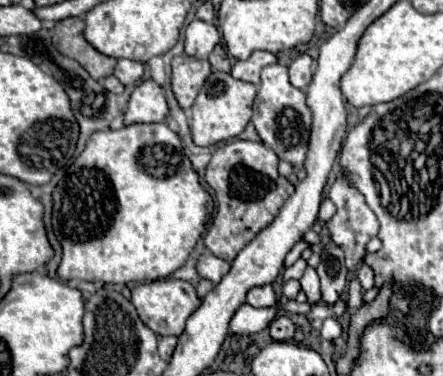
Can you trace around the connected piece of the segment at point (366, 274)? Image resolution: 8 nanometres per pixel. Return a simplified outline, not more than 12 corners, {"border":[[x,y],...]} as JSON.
{"border":[[368,264],[358,266],[358,274],[364,290],[374,286],[374,272]]}

